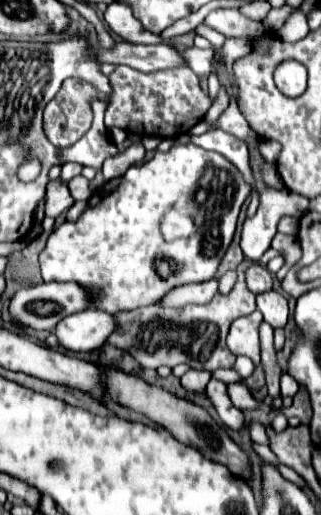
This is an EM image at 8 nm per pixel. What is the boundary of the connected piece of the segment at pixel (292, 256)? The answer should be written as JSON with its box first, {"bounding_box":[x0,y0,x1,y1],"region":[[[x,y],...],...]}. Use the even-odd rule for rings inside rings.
{"bounding_box":[271,234,301,282],"region":[[[275,234],[271,248],[277,250],[285,258],[283,268],[277,272],[277,280],[281,282],[285,278],[287,270],[301,258],[301,248],[299,248],[299,242],[295,236],[285,236],[285,234]]]}

